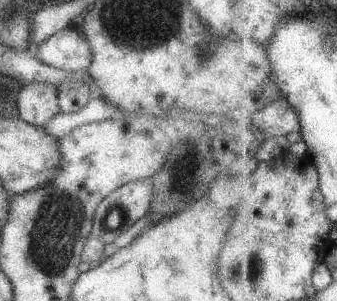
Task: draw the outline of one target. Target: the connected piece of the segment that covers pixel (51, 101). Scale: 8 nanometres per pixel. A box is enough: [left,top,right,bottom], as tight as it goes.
[17,82,60,127]

